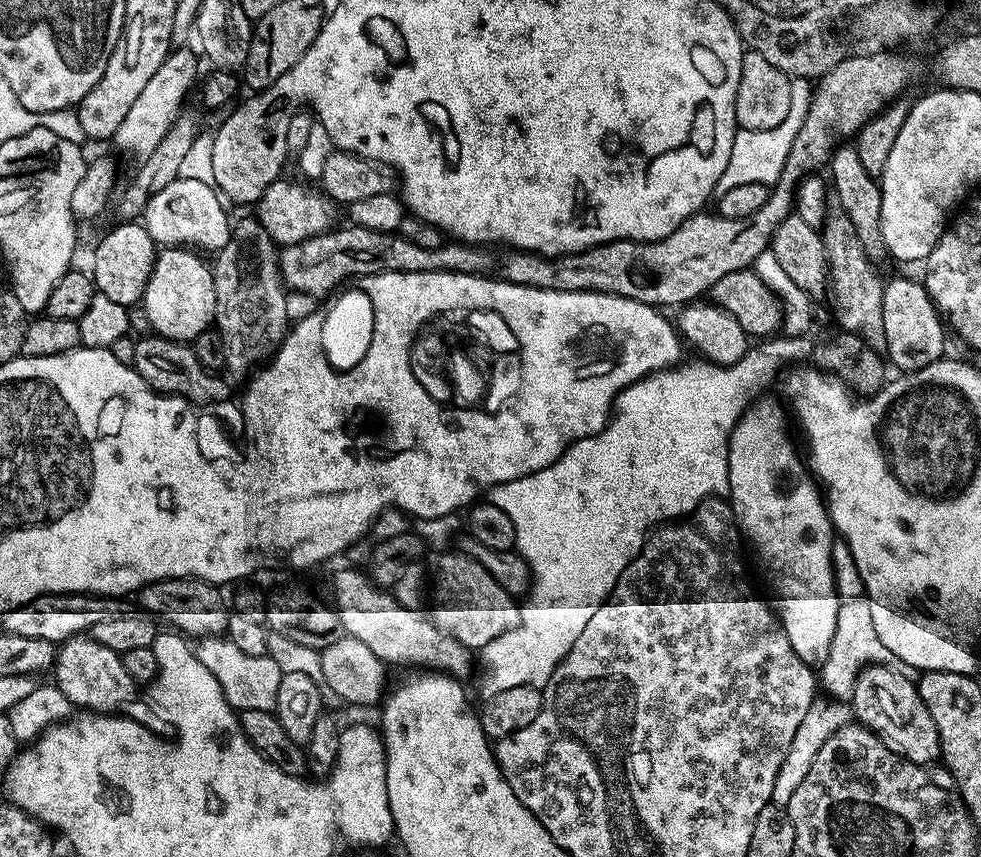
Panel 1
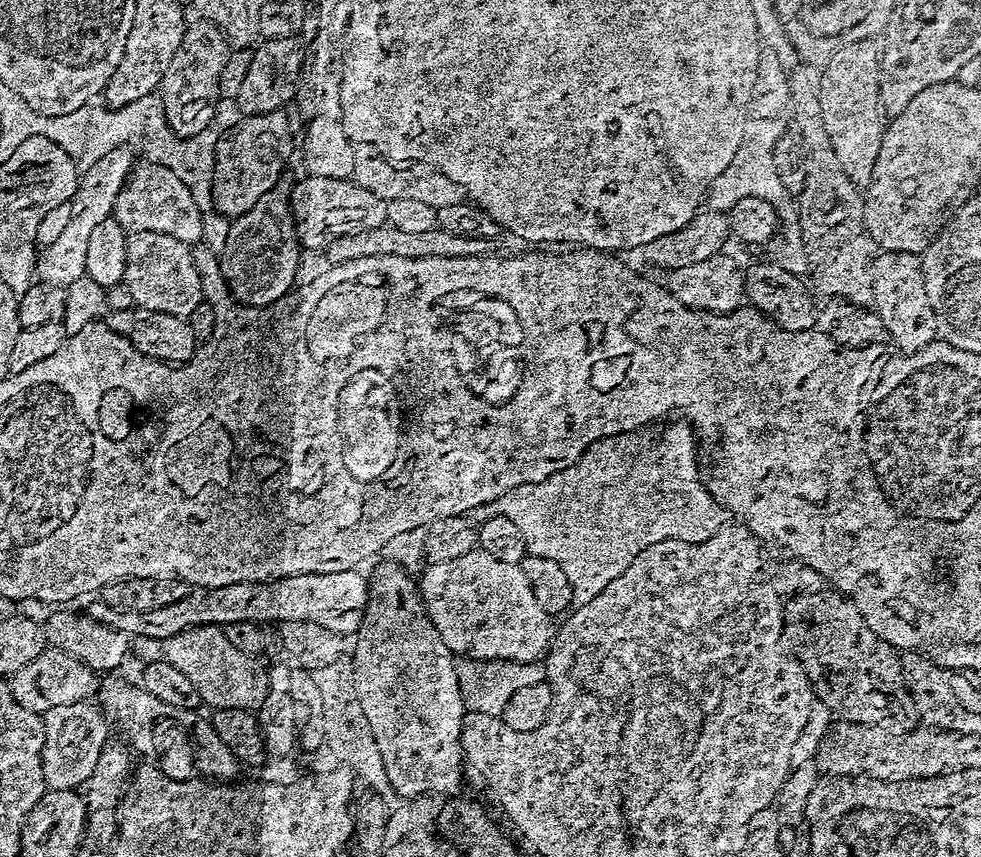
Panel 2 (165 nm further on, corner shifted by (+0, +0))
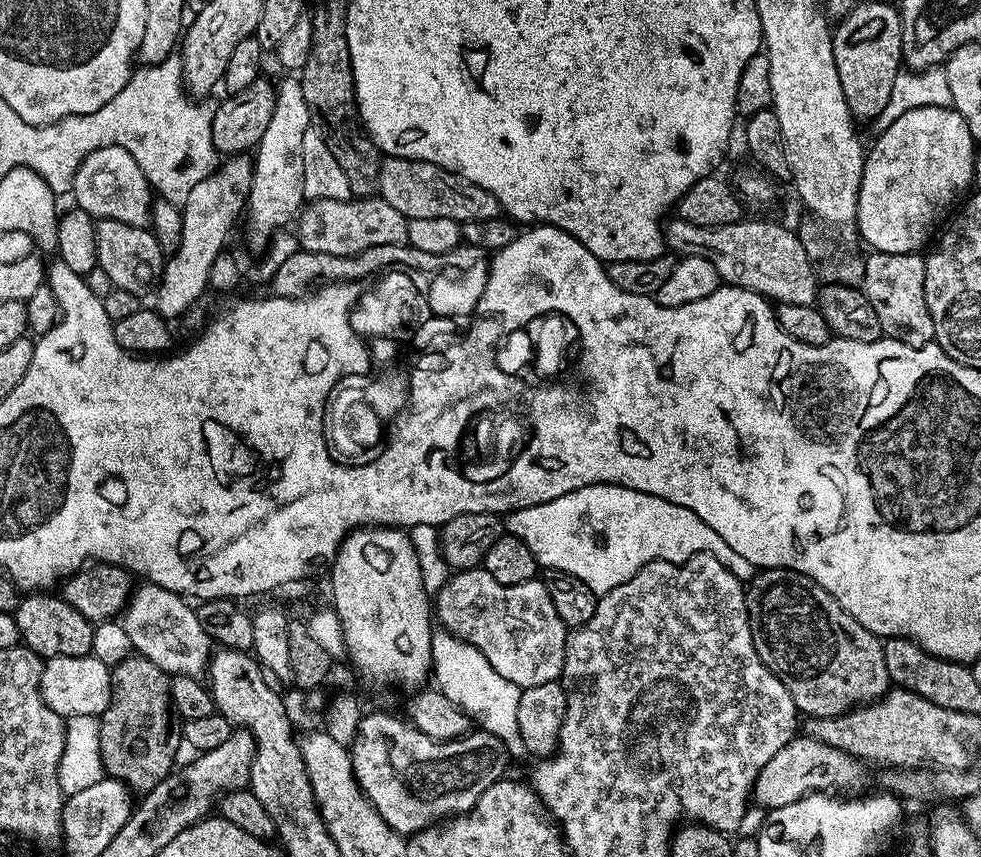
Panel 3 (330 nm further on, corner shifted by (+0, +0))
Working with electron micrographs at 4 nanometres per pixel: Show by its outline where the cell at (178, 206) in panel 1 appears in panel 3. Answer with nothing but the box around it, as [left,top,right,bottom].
[71,146,154,228]

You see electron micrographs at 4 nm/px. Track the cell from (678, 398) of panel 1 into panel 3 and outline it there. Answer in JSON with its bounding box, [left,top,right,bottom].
[506,484,758,594]

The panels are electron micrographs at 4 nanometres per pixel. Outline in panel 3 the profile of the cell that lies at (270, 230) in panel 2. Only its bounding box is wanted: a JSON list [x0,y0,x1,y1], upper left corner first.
[246,78,310,253]

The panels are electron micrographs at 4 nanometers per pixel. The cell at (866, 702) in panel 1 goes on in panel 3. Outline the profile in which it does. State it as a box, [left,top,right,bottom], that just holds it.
[746,568,889,718]

